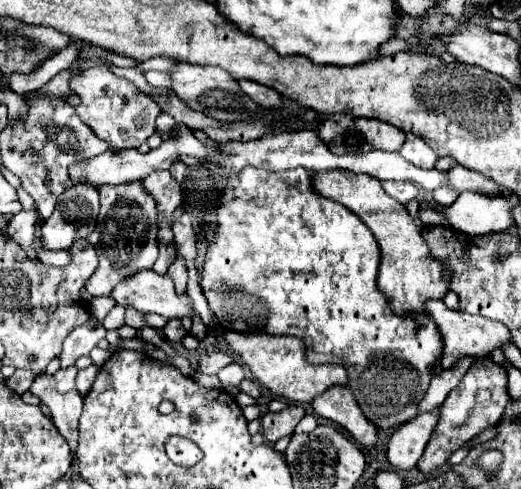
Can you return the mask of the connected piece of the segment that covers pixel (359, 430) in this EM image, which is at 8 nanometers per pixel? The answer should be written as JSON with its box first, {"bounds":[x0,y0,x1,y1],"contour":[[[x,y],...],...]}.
{"bounds":[311,385,377,449],"contour":[[[339,385],[331,387],[323,395],[319,395],[311,403],[311,407],[315,409],[315,413],[319,417],[329,419],[329,421],[337,423],[339,427],[347,429],[359,445],[363,445],[367,449],[377,445],[377,427],[367,421],[361,407],[357,405],[351,389],[339,387]]]}

